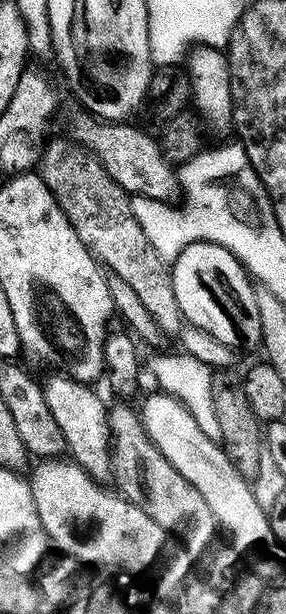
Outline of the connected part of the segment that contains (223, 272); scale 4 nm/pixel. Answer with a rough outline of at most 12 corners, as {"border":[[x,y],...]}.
{"border":[[222,244],[172,261],[181,315],[238,350],[260,345],[251,277]]}

